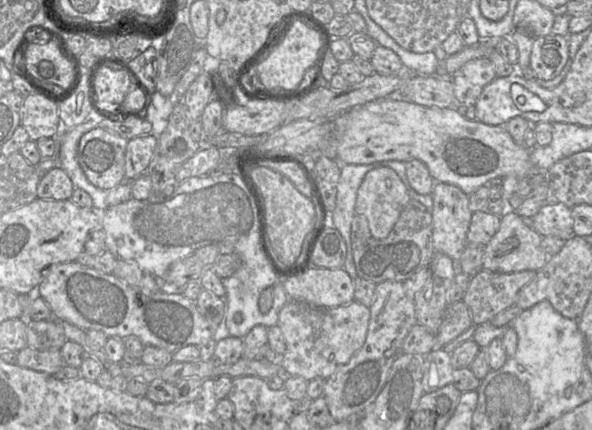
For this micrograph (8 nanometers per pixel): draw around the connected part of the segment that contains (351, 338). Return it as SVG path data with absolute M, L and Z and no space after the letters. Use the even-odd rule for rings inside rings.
M289 300L279 311L278 327L280 327L285 341L286 351L279 356L278 363L284 375L295 375L310 381L315 378L327 379L336 369L347 363L351 357L363 346L370 320L370 309L353 300L338 307L317 307L303 302Z

